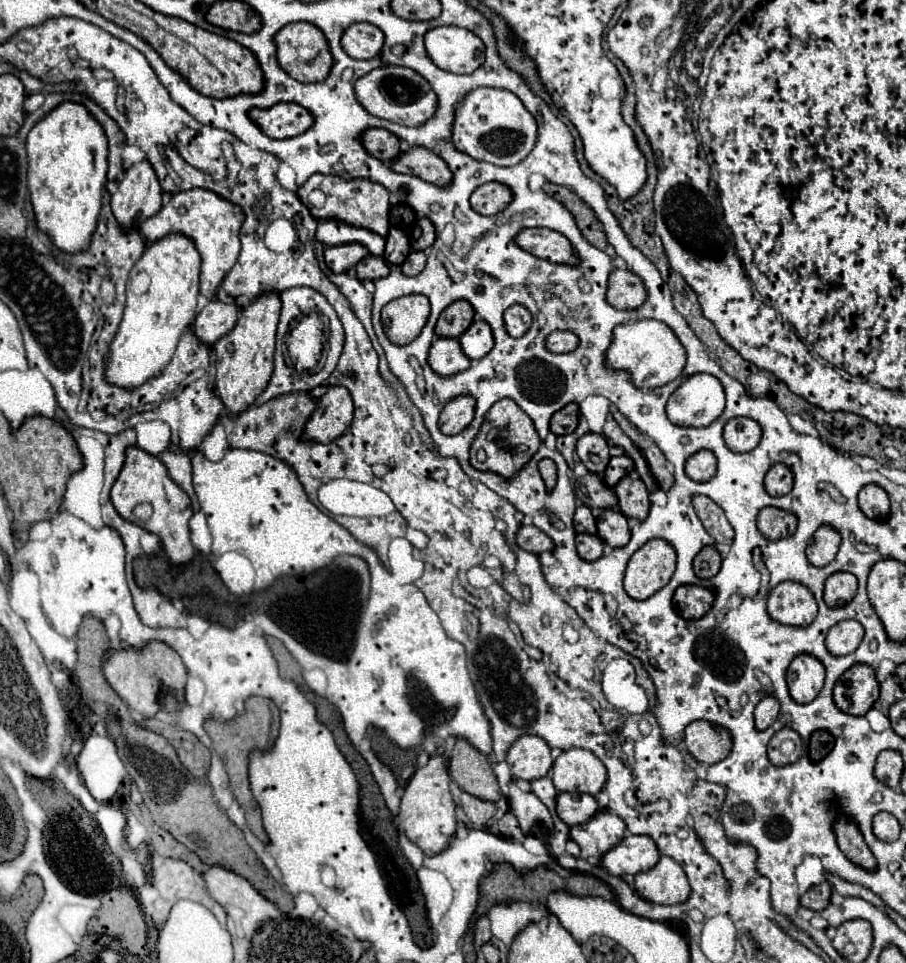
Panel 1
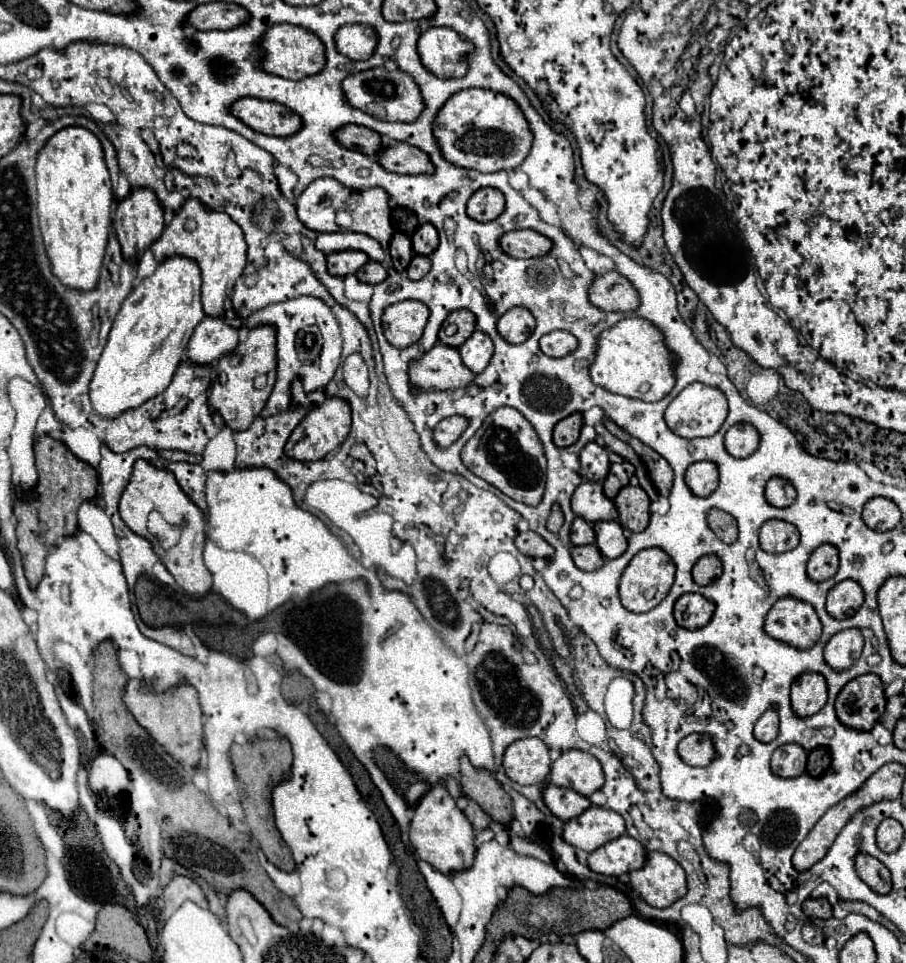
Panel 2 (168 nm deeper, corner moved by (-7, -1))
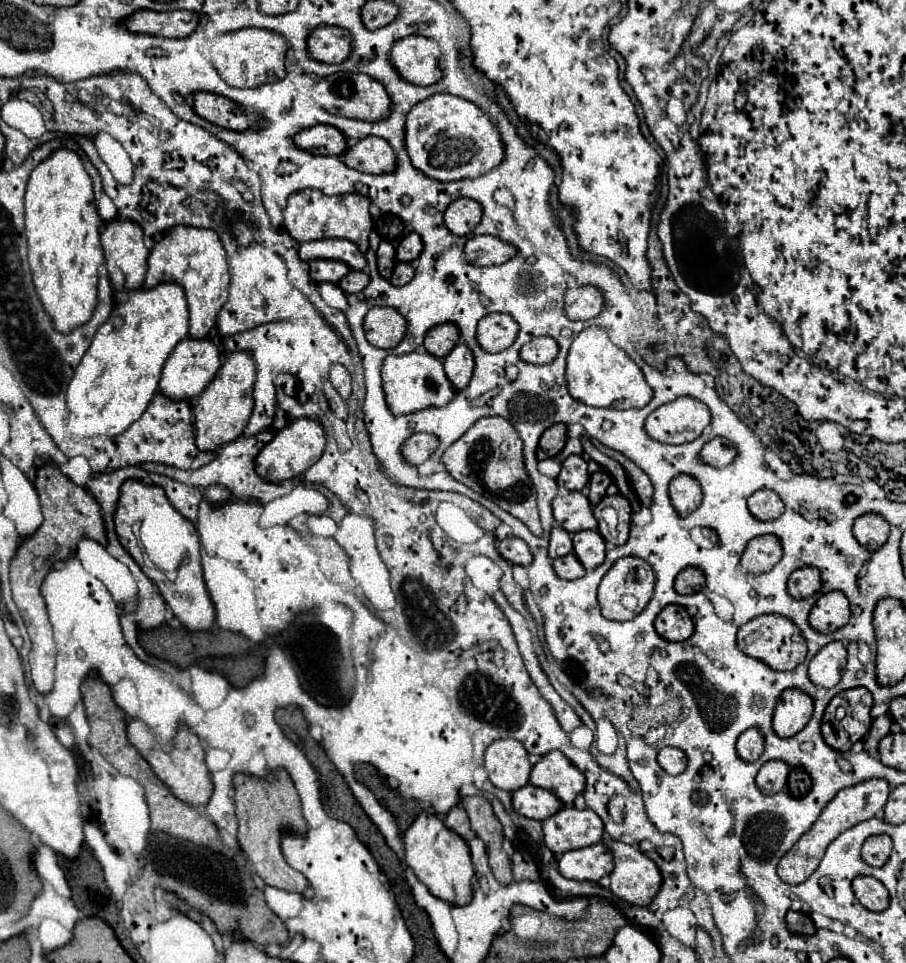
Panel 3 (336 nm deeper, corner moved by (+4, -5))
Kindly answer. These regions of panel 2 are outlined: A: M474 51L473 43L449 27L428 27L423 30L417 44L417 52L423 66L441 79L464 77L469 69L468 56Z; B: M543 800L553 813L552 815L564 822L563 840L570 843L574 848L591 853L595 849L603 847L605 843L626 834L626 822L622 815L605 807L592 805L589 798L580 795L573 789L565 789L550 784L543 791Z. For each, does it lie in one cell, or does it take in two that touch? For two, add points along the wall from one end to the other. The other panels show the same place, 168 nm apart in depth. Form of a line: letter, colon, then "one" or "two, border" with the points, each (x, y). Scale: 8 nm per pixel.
A: one
B: two, border (592, 806), (578, 814), (564, 822)

